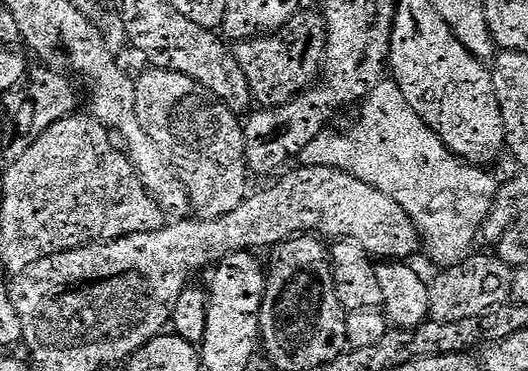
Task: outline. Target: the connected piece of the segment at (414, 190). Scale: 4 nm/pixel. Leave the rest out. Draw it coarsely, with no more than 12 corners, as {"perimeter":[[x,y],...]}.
{"perimeter":[[381,81],[303,149],[399,202],[437,266],[474,251],[499,180]]}

